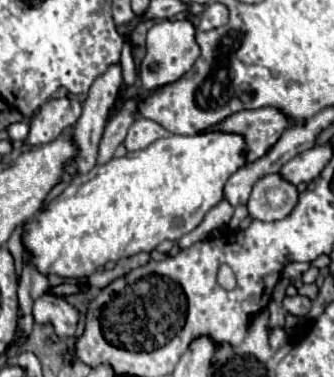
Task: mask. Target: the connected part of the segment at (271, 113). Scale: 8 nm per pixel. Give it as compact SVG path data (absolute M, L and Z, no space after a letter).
M257 108L241 110L225 118L219 126L213 126L223 132L235 132L245 136L247 142L247 160L255 162L273 148L273 144L283 136L287 126L293 122L277 108Z

